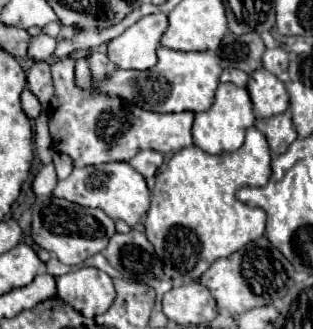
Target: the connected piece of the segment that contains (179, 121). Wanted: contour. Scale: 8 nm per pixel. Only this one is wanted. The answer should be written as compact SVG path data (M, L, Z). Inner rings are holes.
M65 57L53 63L51 77L55 85L55 95L51 99L51 109L49 109L49 131L51 131L53 147L61 153L67 153L73 159L75 167L99 165L111 161L129 161L141 149L153 149L167 155L193 145L191 111L161 115L133 107L123 99L81 91L75 85L73 57Z

